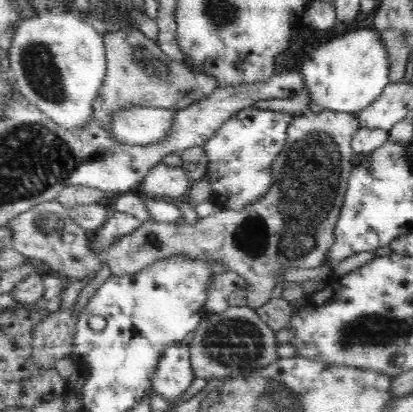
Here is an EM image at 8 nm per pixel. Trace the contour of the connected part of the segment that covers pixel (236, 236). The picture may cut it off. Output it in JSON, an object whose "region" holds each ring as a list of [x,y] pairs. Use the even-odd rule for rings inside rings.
{"region":[[[307,112],[294,117],[287,128],[284,148],[271,164],[272,186],[264,196],[241,209],[219,207],[213,215],[199,218],[195,224],[144,221],[138,230],[112,242],[99,256],[105,258],[112,276],[138,272],[150,263],[173,253],[190,254],[198,258],[217,258],[226,262],[227,267],[242,276],[250,286],[247,290],[247,306],[254,310],[264,307],[264,304],[271,300],[271,293],[284,269],[320,266],[332,246],[334,227],[344,204],[350,173],[355,167],[351,140],[359,131],[358,122],[355,115],[346,112]]]}

